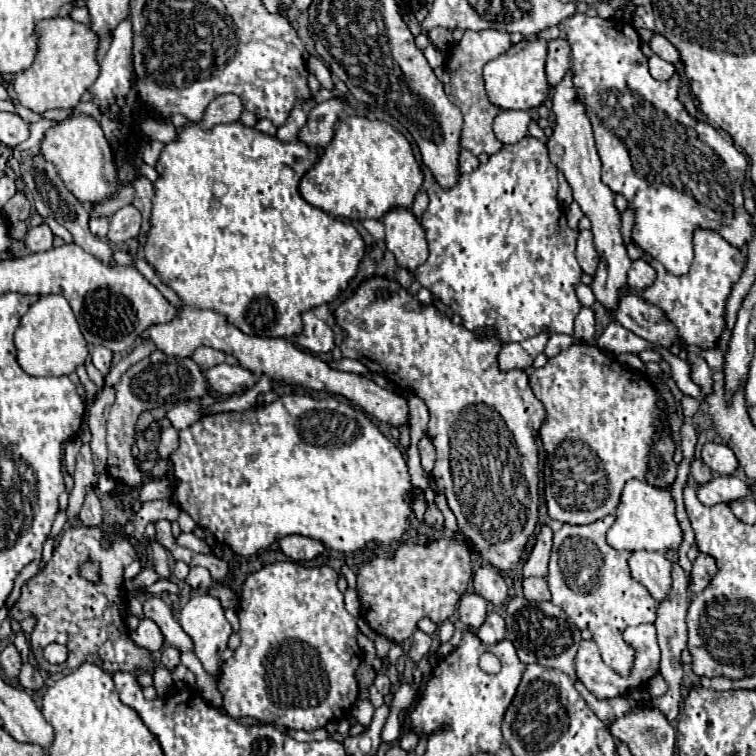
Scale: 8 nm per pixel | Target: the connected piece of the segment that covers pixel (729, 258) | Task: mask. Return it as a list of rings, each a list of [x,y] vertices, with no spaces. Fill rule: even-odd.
[[[697,228],[693,234],[695,260],[691,270],[683,276],[669,274],[657,260],[651,260],[651,266],[657,272],[657,280],[639,292],[639,296],[657,308],[661,308],[671,324],[677,328],[677,336],[685,346],[699,346],[703,350],[715,348],[725,332],[725,304],[733,290],[733,284],[739,280],[747,266],[747,256],[731,246],[719,232]]]

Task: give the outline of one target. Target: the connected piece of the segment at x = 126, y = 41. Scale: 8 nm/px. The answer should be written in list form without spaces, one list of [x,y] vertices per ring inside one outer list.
[[[123,20],[115,32],[113,32],[113,42],[109,52],[105,54],[103,62],[101,62],[101,74],[97,76],[95,84],[91,86],[91,92],[95,94],[95,104],[101,108],[109,108],[111,102],[117,96],[127,96],[131,90],[131,82],[133,82],[133,32],[131,32],[131,22]]]

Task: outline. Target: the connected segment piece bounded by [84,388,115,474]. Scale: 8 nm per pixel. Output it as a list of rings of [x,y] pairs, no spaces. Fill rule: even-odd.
[[[105,388],[99,394],[99,398],[87,408],[84,416],[92,434],[91,450],[93,451],[93,462],[95,462],[97,474],[101,474],[107,466],[106,422],[113,400],[115,400],[115,390]]]

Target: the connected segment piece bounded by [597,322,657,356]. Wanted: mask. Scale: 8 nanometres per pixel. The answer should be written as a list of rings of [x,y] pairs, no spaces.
[[[611,322],[603,334],[597,338],[597,346],[603,352],[609,352],[613,356],[631,352],[631,354],[641,354],[643,350],[657,350],[657,346],[653,346],[651,342],[647,342],[645,338],[639,338],[637,334],[631,334],[631,330],[619,326],[619,322]]]

